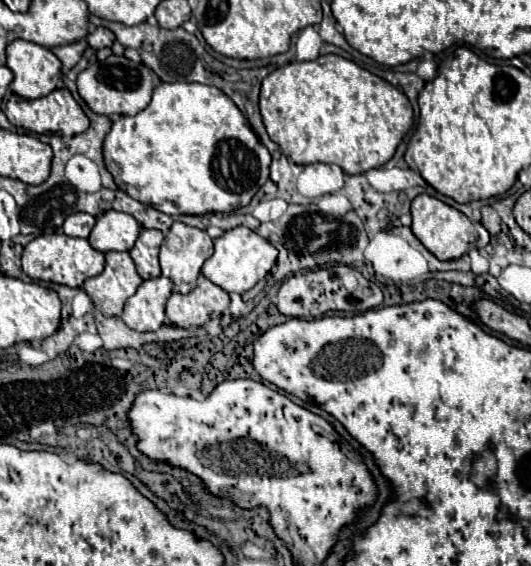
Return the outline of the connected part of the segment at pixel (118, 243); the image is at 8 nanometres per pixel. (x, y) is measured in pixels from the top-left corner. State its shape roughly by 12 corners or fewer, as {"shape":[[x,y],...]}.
{"shape":[[109,210],[97,218],[89,244],[99,252],[131,250],[141,226]]}

